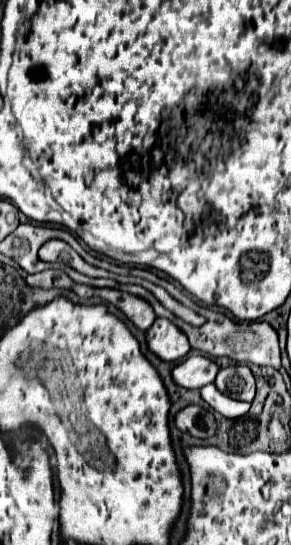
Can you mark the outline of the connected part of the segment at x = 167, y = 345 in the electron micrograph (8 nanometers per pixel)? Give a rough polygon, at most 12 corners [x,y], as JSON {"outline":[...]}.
{"outline":[[168,319],[146,333],[148,349],[164,361],[184,359],[190,341]]}

